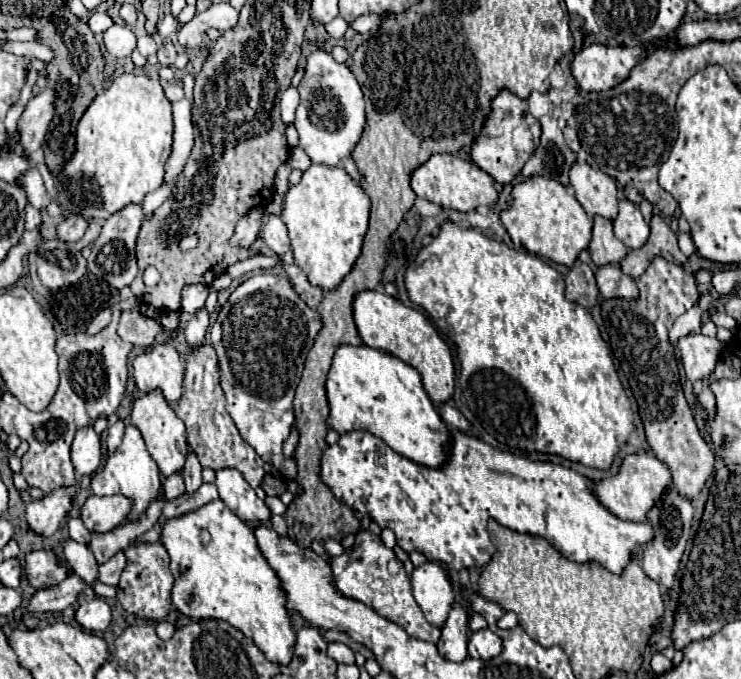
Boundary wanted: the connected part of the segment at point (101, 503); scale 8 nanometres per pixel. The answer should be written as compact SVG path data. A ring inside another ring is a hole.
M89 496L81 508L81 520L89 532L109 532L121 524L131 510L125 496Z

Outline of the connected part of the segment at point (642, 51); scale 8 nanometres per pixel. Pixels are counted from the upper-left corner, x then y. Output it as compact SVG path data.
M589 44L571 62L571 70L581 90L603 92L629 78L633 64L649 56L649 48L613 48L605 44Z

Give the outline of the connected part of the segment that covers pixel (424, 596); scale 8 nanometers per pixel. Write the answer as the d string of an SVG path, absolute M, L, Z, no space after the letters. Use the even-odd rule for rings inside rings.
M425 562L413 570L411 586L415 602L423 610L425 618L433 626L441 628L455 602L455 590L447 570L437 562Z

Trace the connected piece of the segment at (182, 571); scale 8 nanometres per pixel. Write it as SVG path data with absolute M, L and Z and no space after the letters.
M213 500L195 512L189 512L177 520L169 520L163 526L161 542L171 556L171 570L175 576L171 600L181 614L189 616L191 620L225 620L237 630L241 630L247 638L251 638L269 662L291 662L297 634L293 628L291 614L285 606L285 592L281 588L281 582L277 580L277 574L273 572L273 568L269 568L265 556L261 556L261 550L257 548L257 538L253 536L253 530L245 526L245 522L241 522L221 500Z

